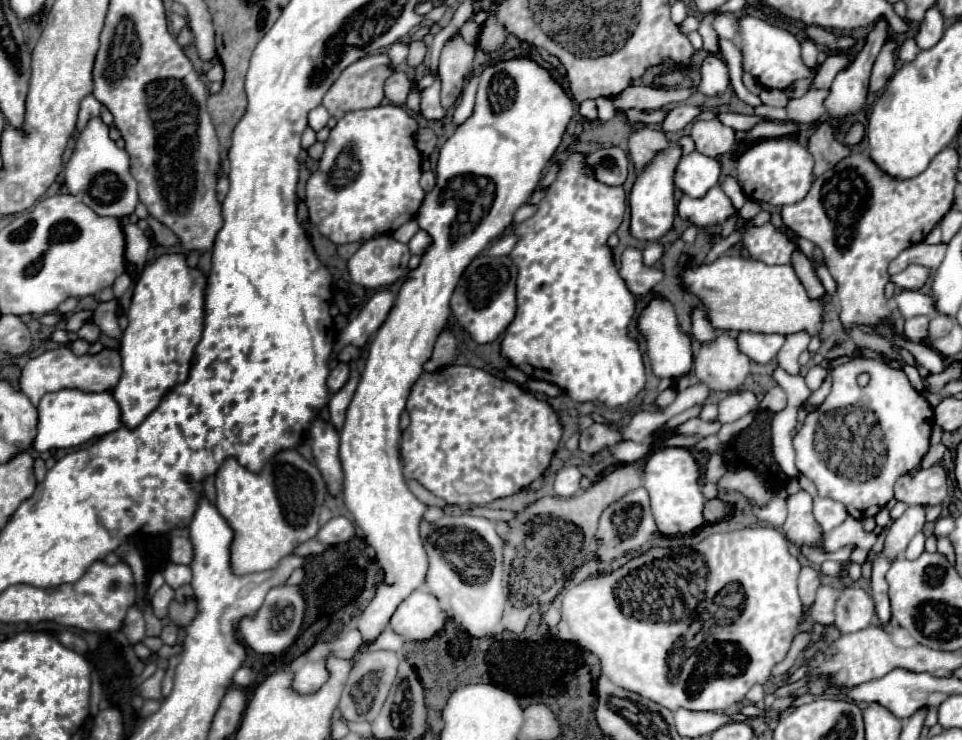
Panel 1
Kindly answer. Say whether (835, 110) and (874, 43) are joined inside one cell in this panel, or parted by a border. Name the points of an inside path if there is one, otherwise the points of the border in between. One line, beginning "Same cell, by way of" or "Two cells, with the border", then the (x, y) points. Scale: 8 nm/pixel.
Same cell, by way of (843, 92)

